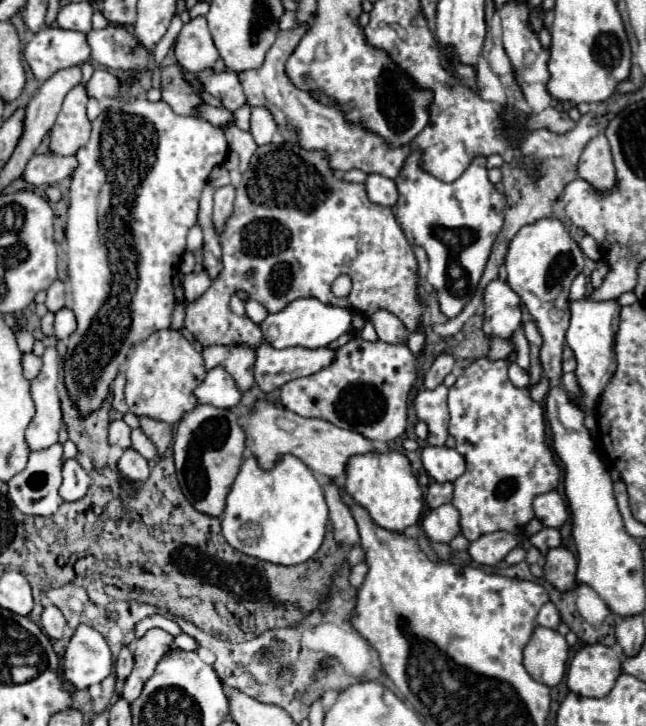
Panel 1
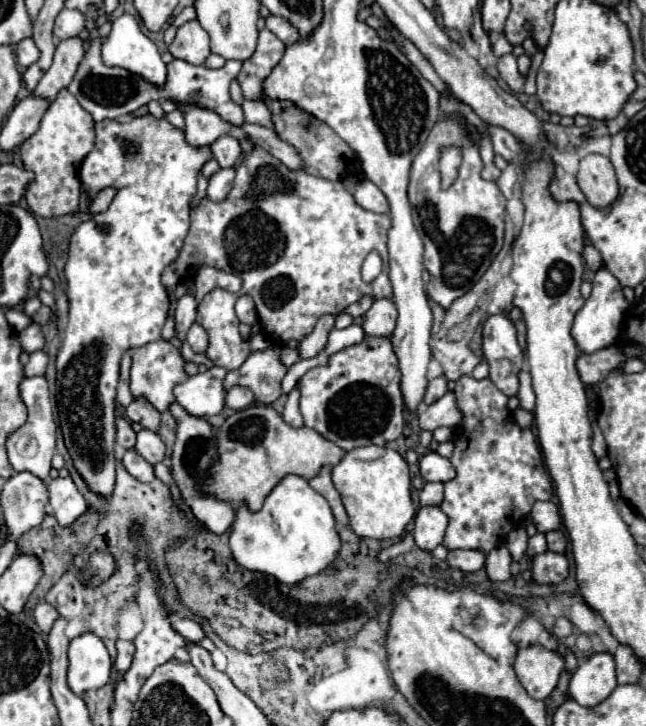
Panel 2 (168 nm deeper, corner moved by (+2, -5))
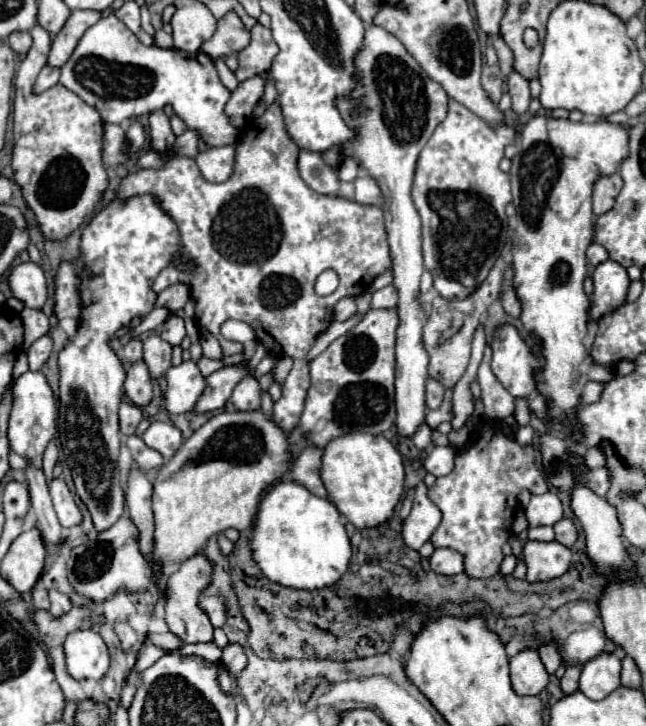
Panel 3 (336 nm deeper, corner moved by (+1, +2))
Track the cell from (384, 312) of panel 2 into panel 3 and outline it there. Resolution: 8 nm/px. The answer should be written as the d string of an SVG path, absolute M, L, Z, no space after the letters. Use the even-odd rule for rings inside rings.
M386 285L378 291L374 291L374 295L372 295L372 307L374 309L396 307L396 303L398 303L398 291L394 285Z

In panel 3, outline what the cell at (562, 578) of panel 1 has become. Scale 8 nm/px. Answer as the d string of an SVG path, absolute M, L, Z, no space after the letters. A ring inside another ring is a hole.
M528 541L524 545L524 563L526 563L526 581L550 581L564 575L570 567L572 551L558 543L540 543Z

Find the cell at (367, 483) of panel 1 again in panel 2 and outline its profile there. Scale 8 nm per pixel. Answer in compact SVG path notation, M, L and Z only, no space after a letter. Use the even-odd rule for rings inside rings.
M385 446L349 450L341 464L333 466L331 478L349 514L349 526L353 532L357 532L357 536L389 540L405 534L415 516L415 504L411 500L409 466L395 450Z

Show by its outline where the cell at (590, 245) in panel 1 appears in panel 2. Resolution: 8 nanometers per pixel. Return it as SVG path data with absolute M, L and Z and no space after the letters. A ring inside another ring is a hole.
M587 244L587 246L583 248L583 258L585 258L585 262L587 262L587 266L589 266L591 270L599 270L599 268L603 266L603 260L601 260L599 250L597 250L595 246L591 246L591 244Z

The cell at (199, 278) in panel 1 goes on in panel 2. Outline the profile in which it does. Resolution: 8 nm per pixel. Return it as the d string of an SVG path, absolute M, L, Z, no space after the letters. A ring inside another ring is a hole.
M185 294L183 298L179 298L177 308L175 308L175 320L177 320L179 340L185 340L185 334L191 328L191 324L195 322L195 316L197 316L195 296L193 294Z

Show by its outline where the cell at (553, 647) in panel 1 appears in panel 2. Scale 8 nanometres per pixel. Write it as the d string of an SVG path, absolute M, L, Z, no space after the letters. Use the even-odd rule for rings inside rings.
M539 644L521 648L515 660L515 672L529 696L545 700L557 686L565 660L559 652L547 650Z

